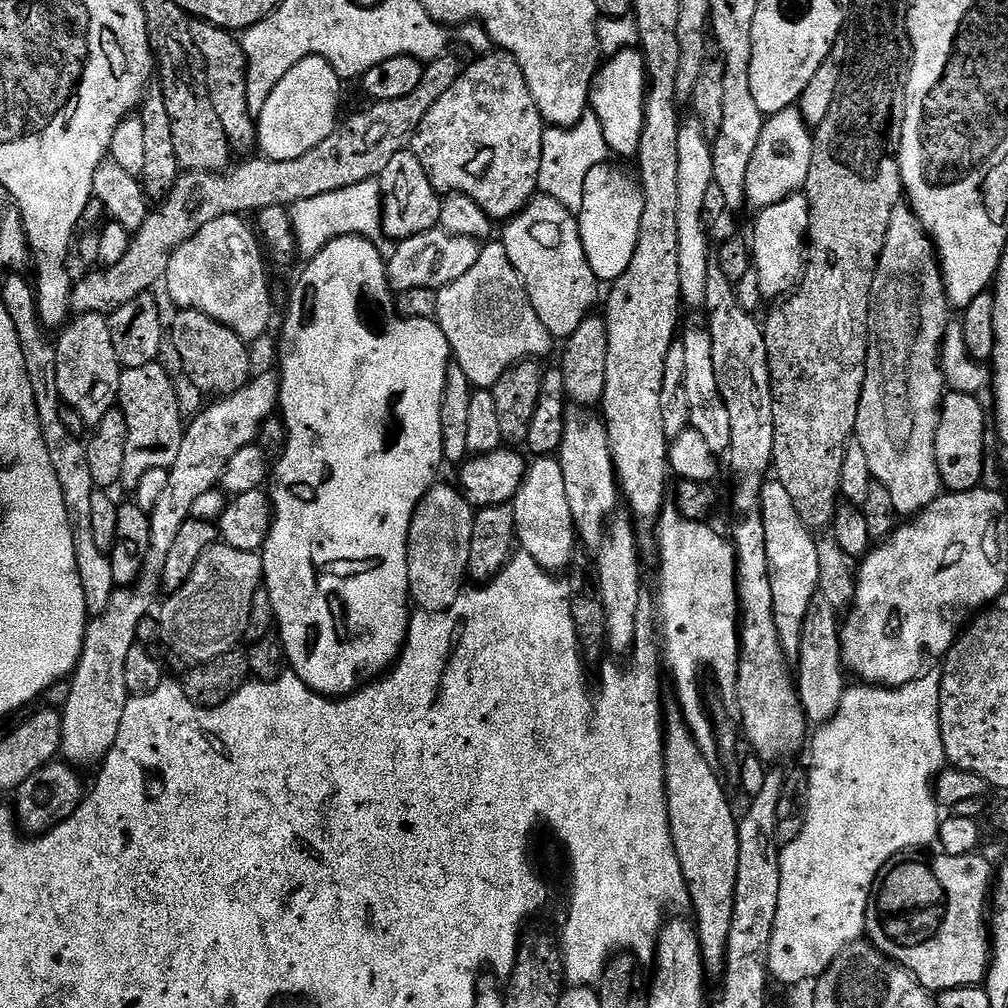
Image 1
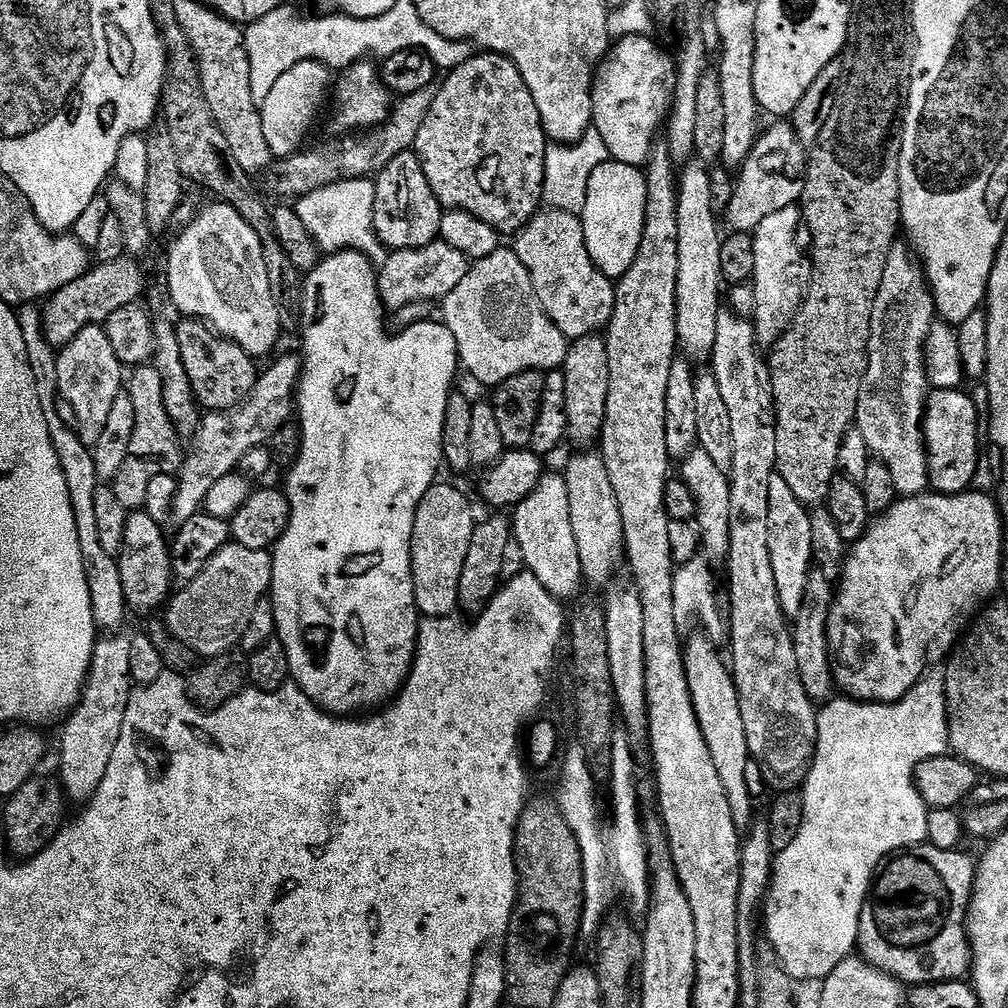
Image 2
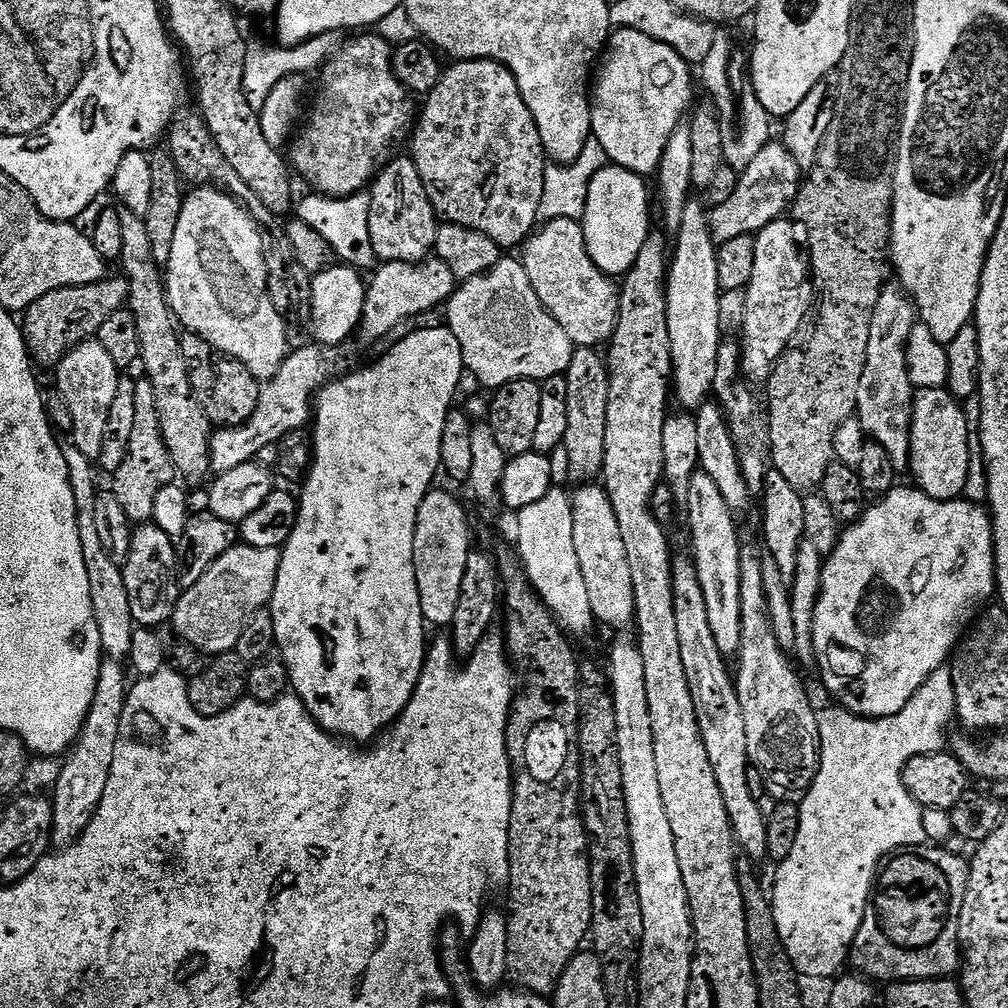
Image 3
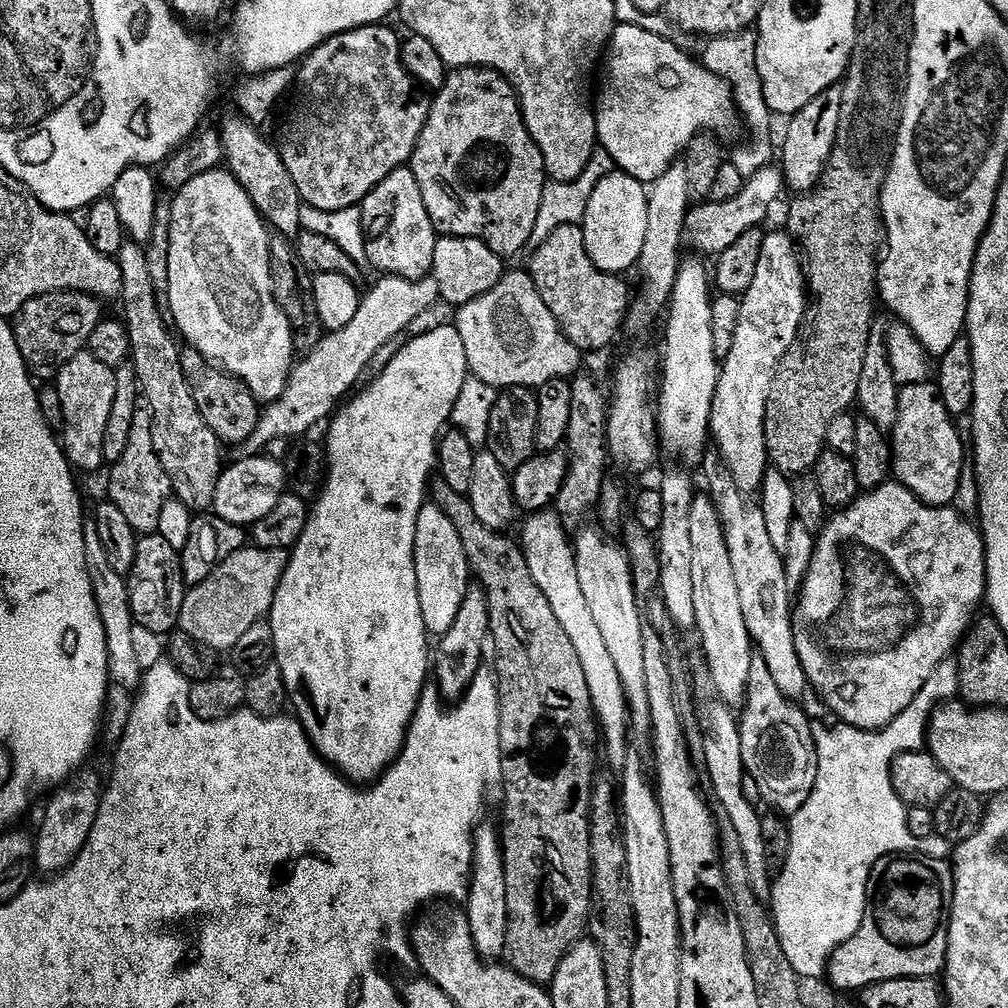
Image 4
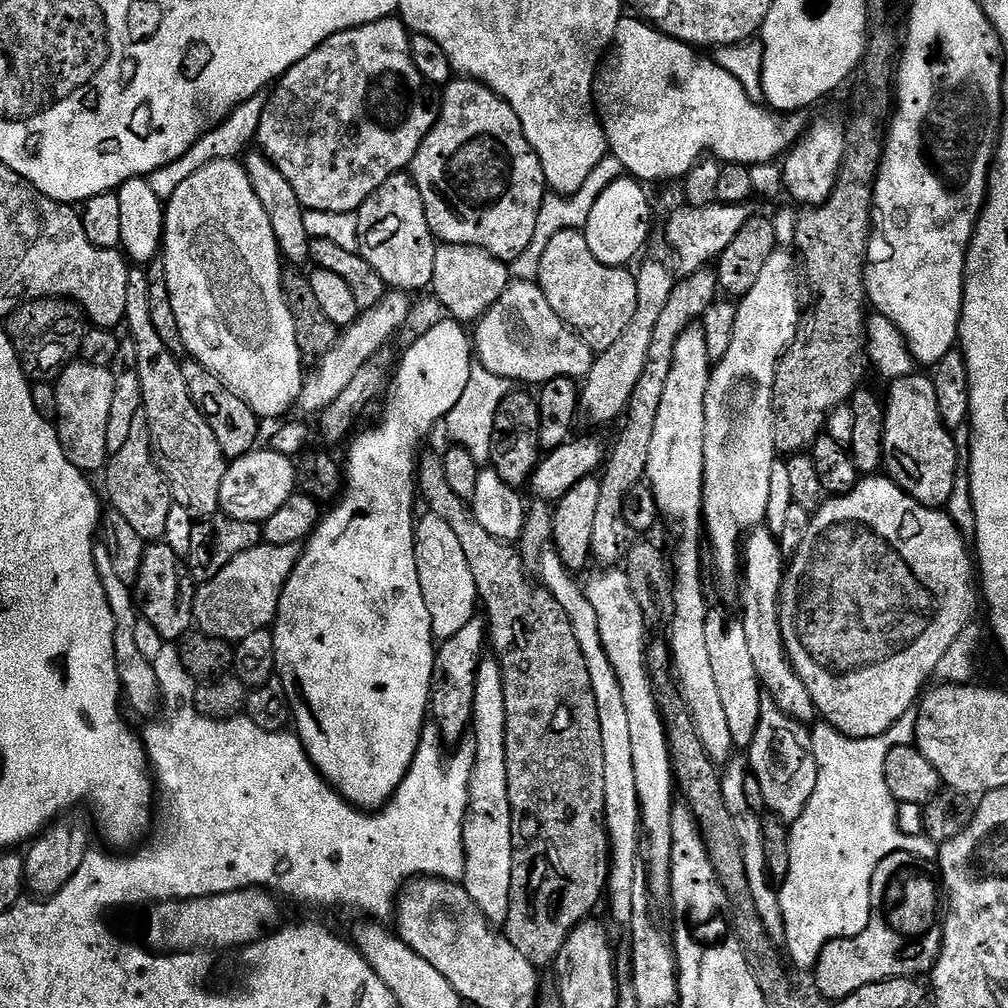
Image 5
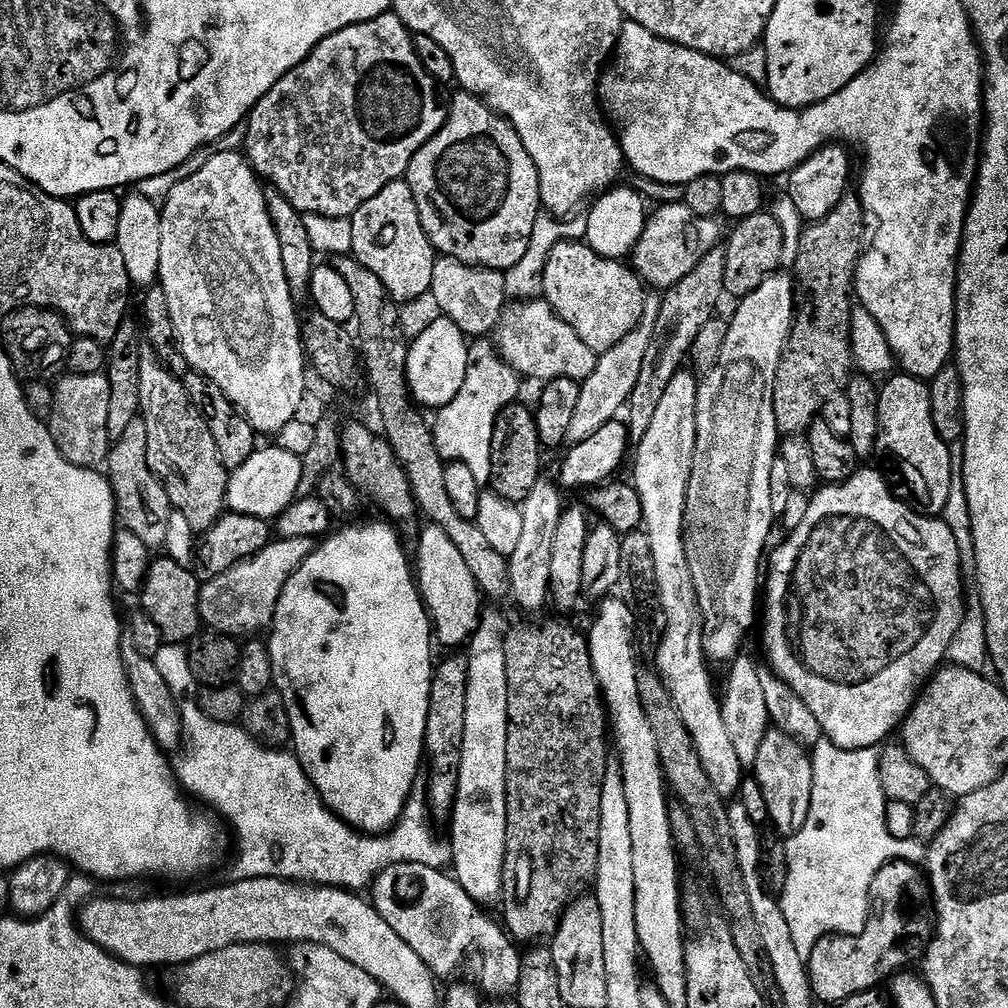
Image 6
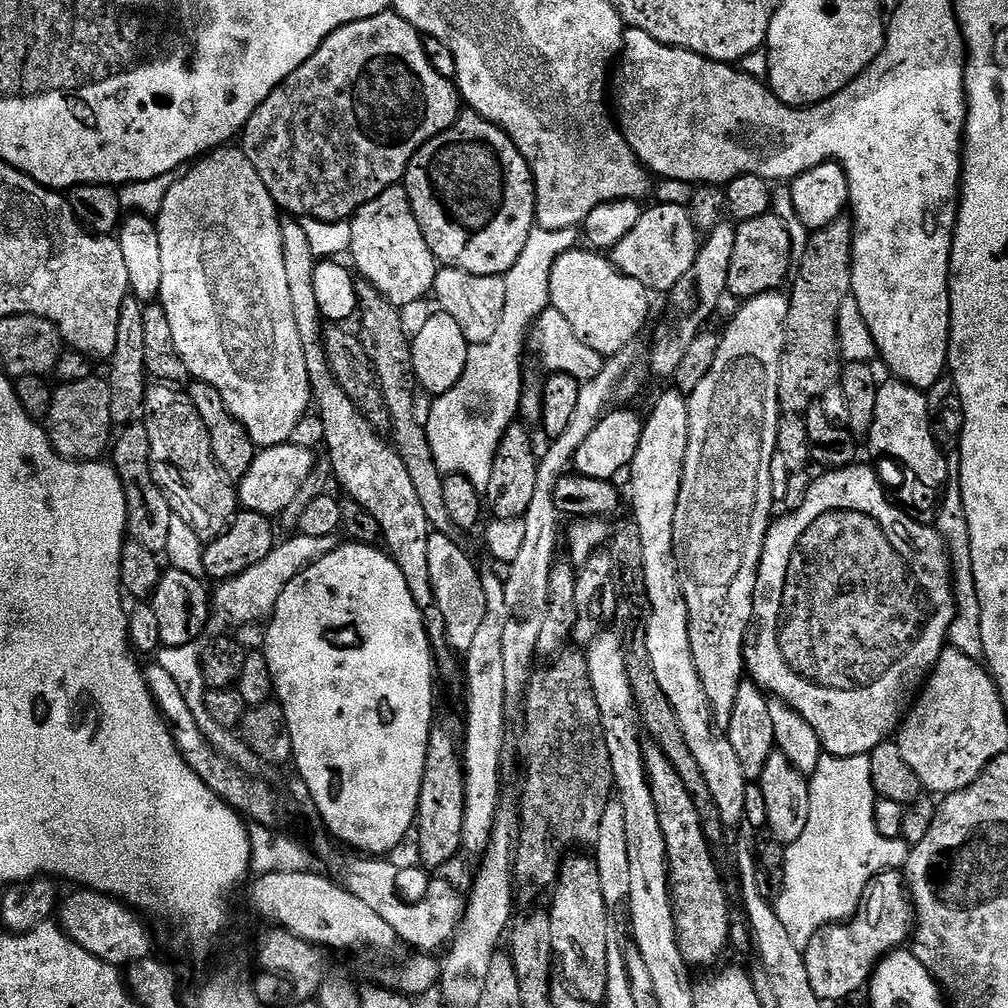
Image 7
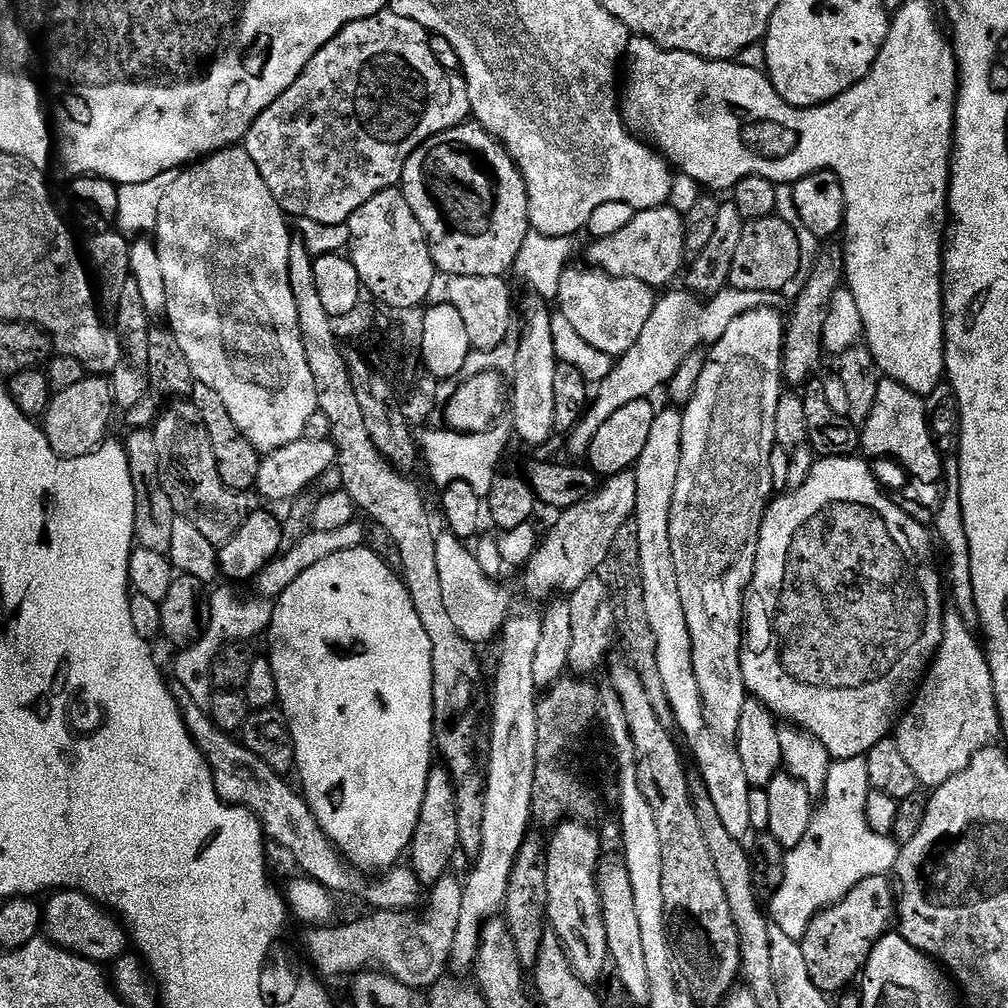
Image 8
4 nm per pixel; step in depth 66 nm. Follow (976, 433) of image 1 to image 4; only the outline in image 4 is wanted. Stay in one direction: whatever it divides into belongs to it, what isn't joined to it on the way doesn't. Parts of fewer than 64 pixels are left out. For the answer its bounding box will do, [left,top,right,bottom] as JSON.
[890,383,962,508]

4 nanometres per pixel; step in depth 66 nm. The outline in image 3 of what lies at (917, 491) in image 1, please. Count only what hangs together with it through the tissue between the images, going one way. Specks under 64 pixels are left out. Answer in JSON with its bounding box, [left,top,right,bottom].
[855,286,918,470]

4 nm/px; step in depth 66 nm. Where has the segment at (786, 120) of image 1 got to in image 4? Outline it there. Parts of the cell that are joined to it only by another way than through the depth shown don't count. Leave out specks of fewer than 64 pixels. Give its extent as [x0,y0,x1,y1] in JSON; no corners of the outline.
[684,166,786,258]

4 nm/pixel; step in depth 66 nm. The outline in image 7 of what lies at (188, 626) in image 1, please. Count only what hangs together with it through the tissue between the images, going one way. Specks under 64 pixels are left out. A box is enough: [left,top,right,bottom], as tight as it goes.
[214,534,342,624]

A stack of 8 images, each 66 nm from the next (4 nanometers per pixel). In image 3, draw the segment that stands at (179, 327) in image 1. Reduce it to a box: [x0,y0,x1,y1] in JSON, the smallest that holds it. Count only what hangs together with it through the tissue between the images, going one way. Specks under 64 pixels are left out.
[180,332,261,428]

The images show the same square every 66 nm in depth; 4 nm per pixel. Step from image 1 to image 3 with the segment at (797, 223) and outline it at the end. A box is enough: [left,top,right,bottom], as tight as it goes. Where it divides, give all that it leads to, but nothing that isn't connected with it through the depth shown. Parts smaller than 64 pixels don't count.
[740,218,814,381]

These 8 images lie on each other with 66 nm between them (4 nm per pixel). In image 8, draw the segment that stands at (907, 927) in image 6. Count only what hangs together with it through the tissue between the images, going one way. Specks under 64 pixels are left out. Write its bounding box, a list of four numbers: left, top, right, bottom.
[799,876,898,994]

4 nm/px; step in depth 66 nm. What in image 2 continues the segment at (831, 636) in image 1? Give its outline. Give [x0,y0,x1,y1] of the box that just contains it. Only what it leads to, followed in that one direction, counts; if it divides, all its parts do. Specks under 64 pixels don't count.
[792,568,835,702]

